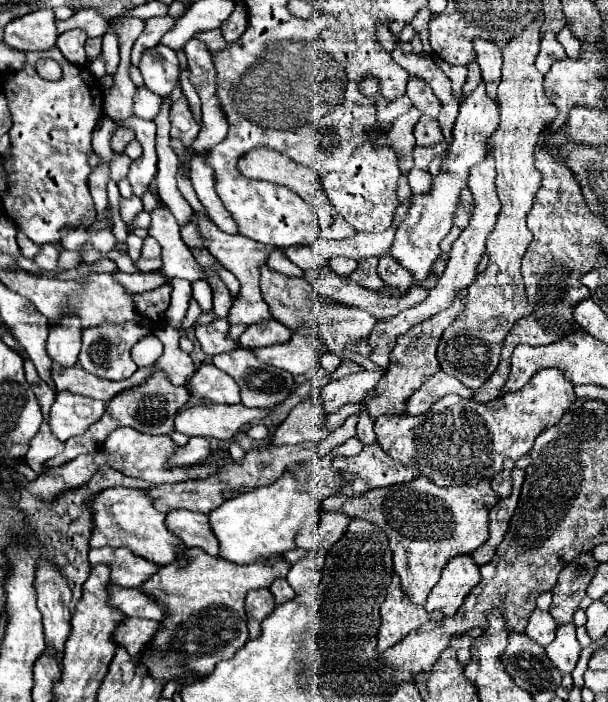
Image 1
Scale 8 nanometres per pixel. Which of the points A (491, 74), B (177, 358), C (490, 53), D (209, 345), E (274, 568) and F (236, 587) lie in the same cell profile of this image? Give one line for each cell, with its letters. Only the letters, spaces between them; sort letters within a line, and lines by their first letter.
A C
B
D
E F

